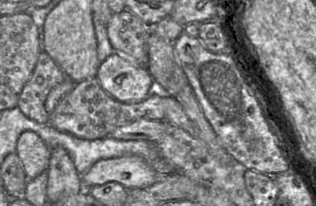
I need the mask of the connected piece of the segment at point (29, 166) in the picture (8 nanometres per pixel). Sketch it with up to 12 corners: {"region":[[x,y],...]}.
{"region":[[33,131],[16,153],[28,180],[48,170],[51,150]]}

